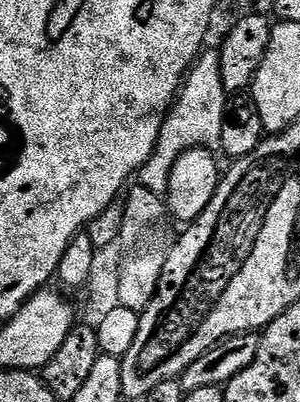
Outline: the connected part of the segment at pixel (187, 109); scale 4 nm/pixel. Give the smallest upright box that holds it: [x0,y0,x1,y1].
[136,37,228,196]

